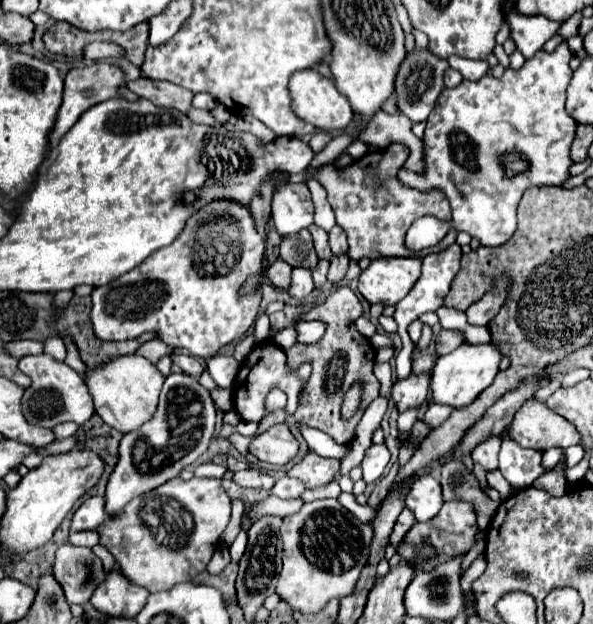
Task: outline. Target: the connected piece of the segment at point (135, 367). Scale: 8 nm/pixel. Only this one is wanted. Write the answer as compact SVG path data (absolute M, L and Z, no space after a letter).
M124 355L124 357L112 357L110 361L86 369L86 385L94 399L96 413L108 423L110 427L126 433L134 431L134 427L140 427L154 415L154 407L158 403L158 393L162 387L162 375L160 371L140 355Z

